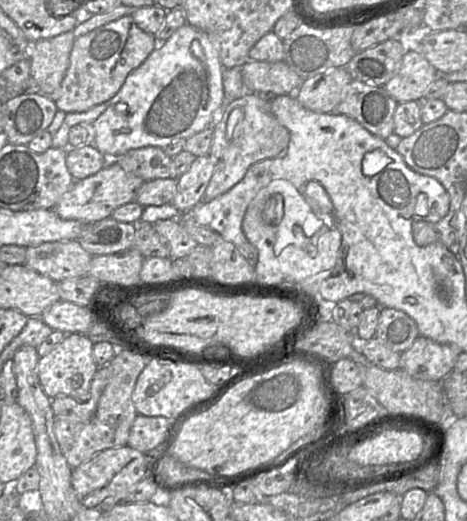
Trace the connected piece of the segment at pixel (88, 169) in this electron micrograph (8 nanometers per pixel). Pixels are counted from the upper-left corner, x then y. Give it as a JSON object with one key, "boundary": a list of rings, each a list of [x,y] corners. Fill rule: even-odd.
{"boundary":[[[93,145],[69,148],[66,154],[66,166],[74,181],[96,174],[109,160]]]}

